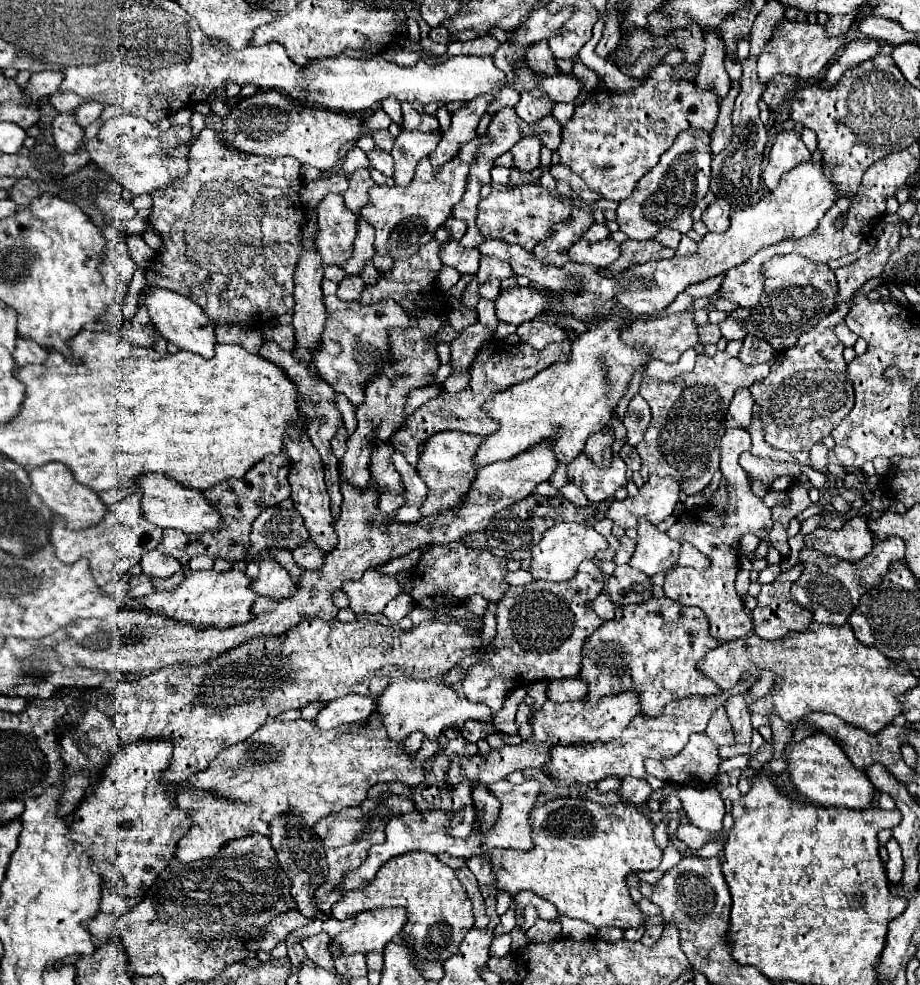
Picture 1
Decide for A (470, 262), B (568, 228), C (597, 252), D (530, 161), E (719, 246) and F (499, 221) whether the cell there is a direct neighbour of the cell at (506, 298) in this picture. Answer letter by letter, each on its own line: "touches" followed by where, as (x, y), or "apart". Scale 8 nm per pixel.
A: apart
B: apart
C: apart
D: apart
E: touches (544, 290)
F: apart

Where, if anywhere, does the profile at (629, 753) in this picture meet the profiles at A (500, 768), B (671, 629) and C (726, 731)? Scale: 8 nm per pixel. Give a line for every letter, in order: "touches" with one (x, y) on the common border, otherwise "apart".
A: touches (587, 745)
B: touches (678, 700)
C: touches (711, 715)

